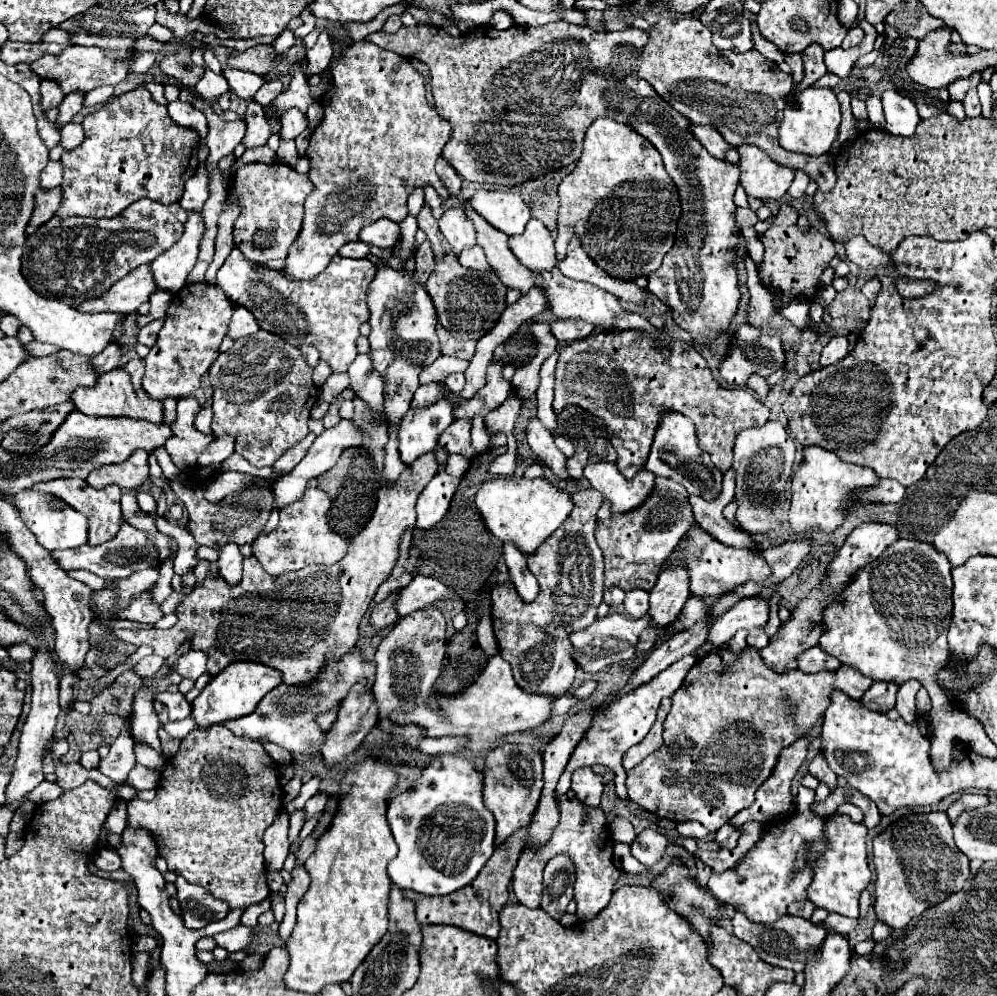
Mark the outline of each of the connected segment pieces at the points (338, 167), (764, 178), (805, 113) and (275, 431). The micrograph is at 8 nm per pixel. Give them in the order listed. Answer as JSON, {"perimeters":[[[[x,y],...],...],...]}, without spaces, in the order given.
{"perimeters":[[[[331,38],[331,46],[333,46],[333,62],[329,66],[329,74],[331,74],[331,88],[321,96],[321,106],[323,106],[323,120],[321,124],[315,128],[315,132],[311,134],[311,142],[309,142],[309,148],[307,148],[307,156],[309,156],[309,162],[311,162],[311,170],[309,170],[309,178],[315,186],[313,194],[305,200],[305,218],[303,218],[303,228],[301,228],[301,234],[297,236],[297,242],[291,244],[289,248],[289,254],[287,254],[287,264],[279,270],[285,278],[291,278],[291,280],[311,280],[313,276],[317,276],[319,272],[323,272],[329,264],[329,260],[337,254],[337,250],[345,244],[345,242],[351,242],[351,240],[357,240],[357,234],[363,226],[369,226],[373,222],[377,222],[379,218],[389,218],[393,222],[399,222],[401,218],[405,218],[405,212],[407,212],[407,196],[411,194],[411,190],[415,186],[425,186],[425,184],[431,184],[435,186],[435,190],[441,194],[441,198],[445,200],[449,196],[449,192],[445,190],[445,184],[441,182],[441,178],[437,176],[435,172],[435,160],[441,156],[441,150],[451,134],[451,126],[447,120],[443,120],[437,112],[437,108],[431,108],[427,98],[425,98],[425,82],[421,78],[421,74],[417,70],[411,68],[411,64],[391,52],[391,50],[383,50],[379,48],[377,44],[373,42],[355,42],[355,44],[343,44],[343,42],[337,42],[335,38]]],[[[745,144],[739,146],[737,150],[741,154],[739,182],[749,196],[755,196],[759,200],[761,198],[779,200],[781,196],[785,196],[795,178],[793,168],[773,162],[769,154],[765,154],[765,150],[761,150],[755,144]]],[[[809,86],[801,92],[795,92],[793,102],[785,108],[785,116],[779,126],[779,144],[789,152],[803,152],[807,156],[827,154],[841,122],[839,108],[839,100],[831,88]]],[[[259,330],[253,336],[235,340],[209,368],[213,390],[213,434],[233,436],[235,452],[257,468],[275,462],[307,436],[309,410],[319,398],[313,380],[313,366],[291,344],[277,334]]]]}

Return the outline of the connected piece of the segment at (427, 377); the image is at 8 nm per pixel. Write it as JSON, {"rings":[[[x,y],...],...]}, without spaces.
{"rings":[[[441,356],[431,366],[427,366],[423,370],[423,374],[419,376],[419,382],[421,384],[443,382],[449,374],[465,372],[465,368],[467,368],[467,360],[461,360],[461,358],[455,358],[455,356]]]}

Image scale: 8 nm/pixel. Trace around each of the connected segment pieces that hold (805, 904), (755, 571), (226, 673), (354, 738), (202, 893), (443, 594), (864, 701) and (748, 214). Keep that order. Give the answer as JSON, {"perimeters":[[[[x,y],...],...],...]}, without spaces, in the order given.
{"perimeters":[[[[801,900],[801,902],[793,902],[791,906],[789,906],[789,914],[793,914],[793,916],[803,916],[803,918],[811,918],[811,914],[813,914],[813,910],[815,910],[815,904],[811,902],[811,900]]],[[[695,524],[683,538],[689,538],[689,544],[685,546],[685,542],[681,542],[679,548],[683,550],[681,556],[685,558],[685,564],[691,574],[691,594],[719,598],[721,594],[729,594],[749,580],[763,584],[771,576],[771,566],[761,556],[745,554],[745,550],[725,546],[717,542],[711,534],[705,534],[705,530],[697,528]]],[[[235,662],[229,664],[221,674],[211,678],[211,682],[201,690],[201,694],[193,700],[191,718],[197,722],[197,728],[207,730],[213,724],[223,724],[227,720],[243,718],[245,714],[251,714],[261,698],[271,692],[281,682],[281,674],[265,664],[257,662]]],[[[359,682],[351,688],[349,696],[339,706],[337,720],[323,742],[325,766],[333,768],[345,756],[349,756],[363,738],[371,732],[377,722],[377,706],[371,692],[365,692],[365,682]]],[[[177,876],[177,898],[181,904],[181,916],[185,926],[203,928],[209,922],[225,918],[229,906],[217,898],[213,898],[203,886],[193,886],[185,878]]],[[[415,576],[411,580],[411,584],[401,590],[401,598],[397,602],[397,612],[399,616],[405,616],[405,614],[411,614],[413,610],[419,610],[419,608],[425,608],[437,600],[461,600],[459,594],[443,584],[441,580],[437,578],[429,578],[429,576]]],[[[873,682],[873,686],[859,700],[861,706],[873,712],[887,712],[895,706],[897,686],[891,682]]],[[[735,208],[735,220],[741,228],[747,228],[747,226],[755,226],[759,222],[757,214],[751,210],[751,208]]]]}

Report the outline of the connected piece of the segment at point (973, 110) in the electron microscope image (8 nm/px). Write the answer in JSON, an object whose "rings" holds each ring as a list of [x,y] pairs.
{"rings":[[[971,88],[965,94],[963,106],[965,106],[965,114],[967,116],[979,116],[981,114],[981,104],[979,104],[979,96],[977,96],[977,88]]]}

